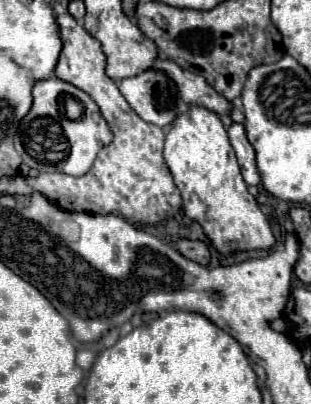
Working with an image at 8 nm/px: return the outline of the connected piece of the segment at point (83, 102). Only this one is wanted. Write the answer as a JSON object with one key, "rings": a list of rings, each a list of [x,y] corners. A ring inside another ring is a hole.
{"rings":[[[55,76],[35,82],[33,106],[19,124],[19,136],[23,142],[19,142],[17,152],[23,158],[23,164],[39,172],[61,172],[69,176],[85,174],[95,162],[97,152],[113,140],[113,132],[107,120],[101,116],[99,106],[93,102],[93,98]],[[65,96],[73,96],[73,100],[81,106],[81,116],[77,120],[67,118]]]}

